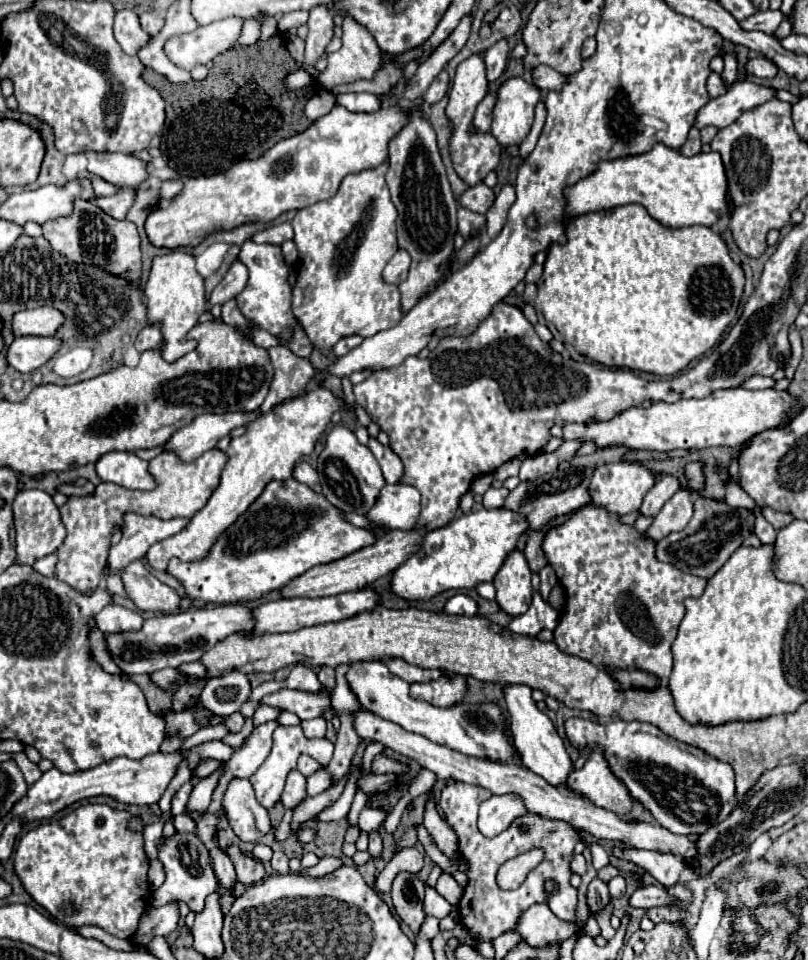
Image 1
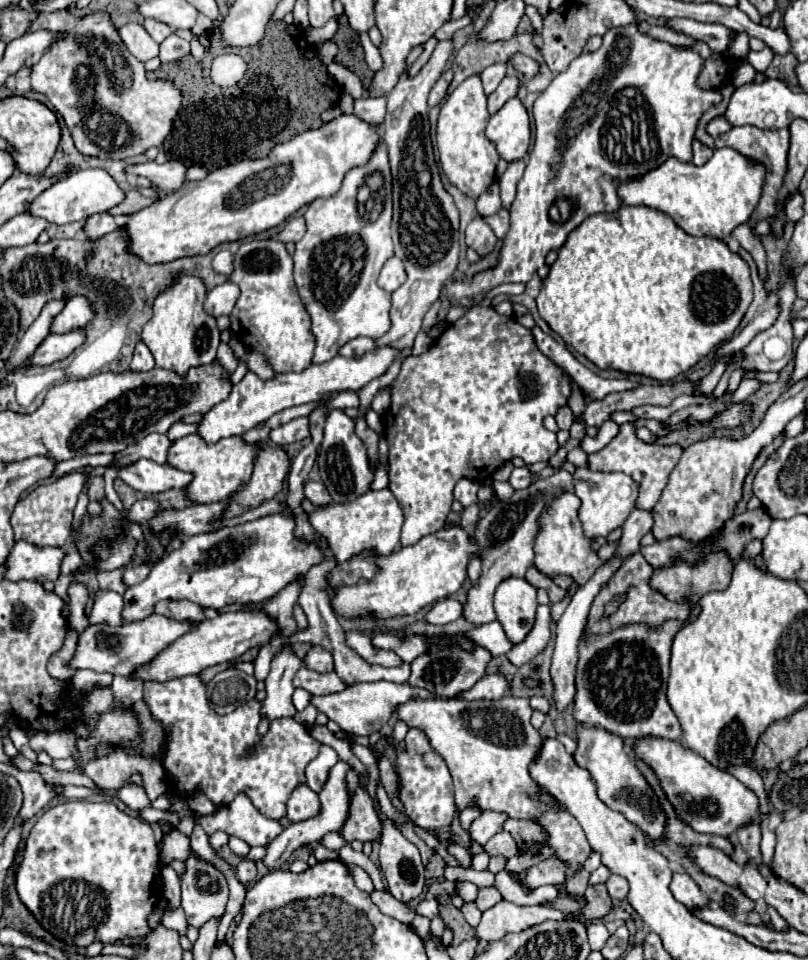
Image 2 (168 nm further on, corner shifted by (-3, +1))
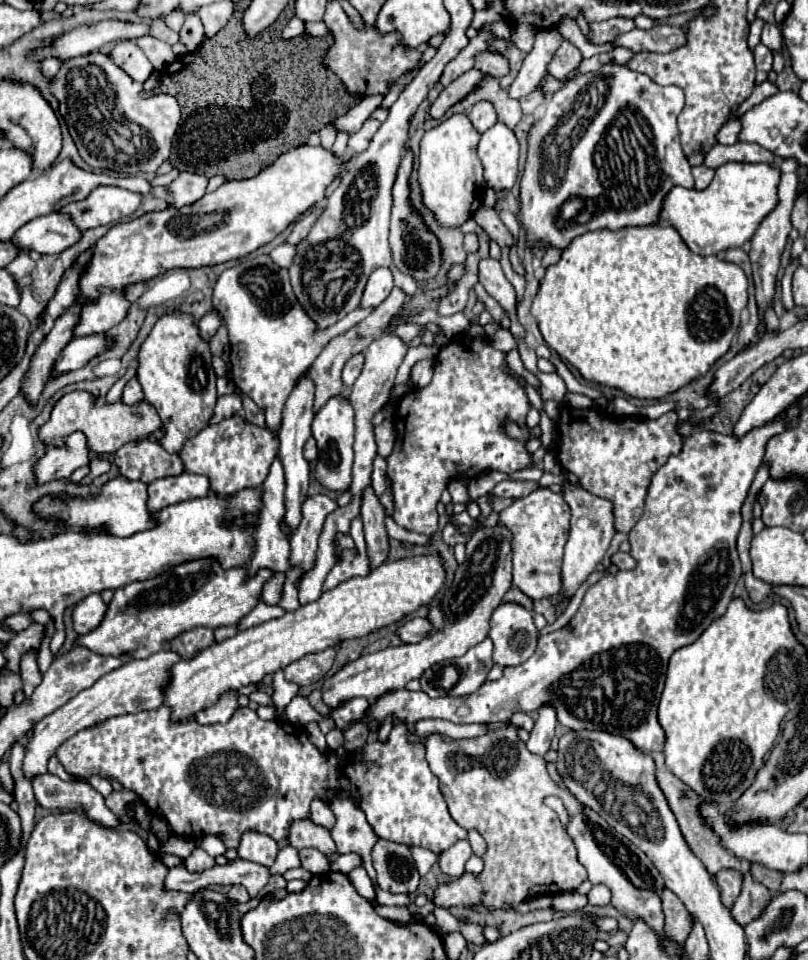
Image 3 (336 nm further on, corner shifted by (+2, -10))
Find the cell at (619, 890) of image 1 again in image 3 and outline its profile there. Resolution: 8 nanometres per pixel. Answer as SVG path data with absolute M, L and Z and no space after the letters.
M595 885L591 891L589 891L589 905L593 907L605 907L611 903L611 891L603 885Z

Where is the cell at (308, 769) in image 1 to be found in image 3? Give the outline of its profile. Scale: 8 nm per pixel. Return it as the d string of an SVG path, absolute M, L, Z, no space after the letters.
M315 797L311 803L311 819L327 829L331 829L335 825L335 815L321 797Z

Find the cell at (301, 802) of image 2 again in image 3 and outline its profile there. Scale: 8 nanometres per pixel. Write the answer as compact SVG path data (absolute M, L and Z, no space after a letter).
M309 817L297 819L297 821L291 823L291 827L289 827L289 843L295 849L317 847L319 851L323 851L329 857L335 855L335 841L331 839L329 829L313 823Z

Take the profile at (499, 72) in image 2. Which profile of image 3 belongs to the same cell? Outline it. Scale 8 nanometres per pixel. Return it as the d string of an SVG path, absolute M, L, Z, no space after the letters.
M479 101L479 103L475 103L473 109L469 111L469 119L471 119L473 127L475 127L479 133L487 131L487 129L493 127L495 121L497 121L497 113L495 113L493 103L491 103L491 101Z

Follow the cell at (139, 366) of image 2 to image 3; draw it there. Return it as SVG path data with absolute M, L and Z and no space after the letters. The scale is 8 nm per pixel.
M133 377L133 379L129 379L129 383L125 385L125 391L123 391L123 401L125 403L137 403L137 401L141 401L145 395L143 395L143 387L141 387L141 383L139 383L139 379L137 377Z

